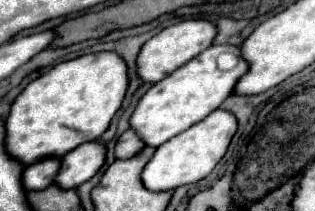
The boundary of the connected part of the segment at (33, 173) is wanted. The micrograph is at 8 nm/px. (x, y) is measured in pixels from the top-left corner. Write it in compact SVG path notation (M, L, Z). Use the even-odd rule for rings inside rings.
M58 157L40 159L40 161L36 161L24 169L22 183L28 191L40 191L40 187L48 187L48 183L54 183L58 171L60 171L60 159Z

